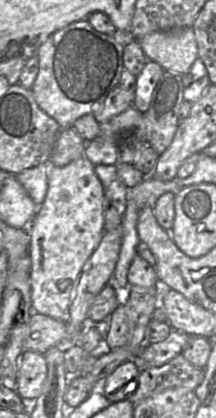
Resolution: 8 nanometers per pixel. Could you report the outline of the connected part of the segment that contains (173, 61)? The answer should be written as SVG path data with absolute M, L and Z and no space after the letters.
M193 27L152 32L138 42L148 60L158 63L171 73L188 73L198 58Z

